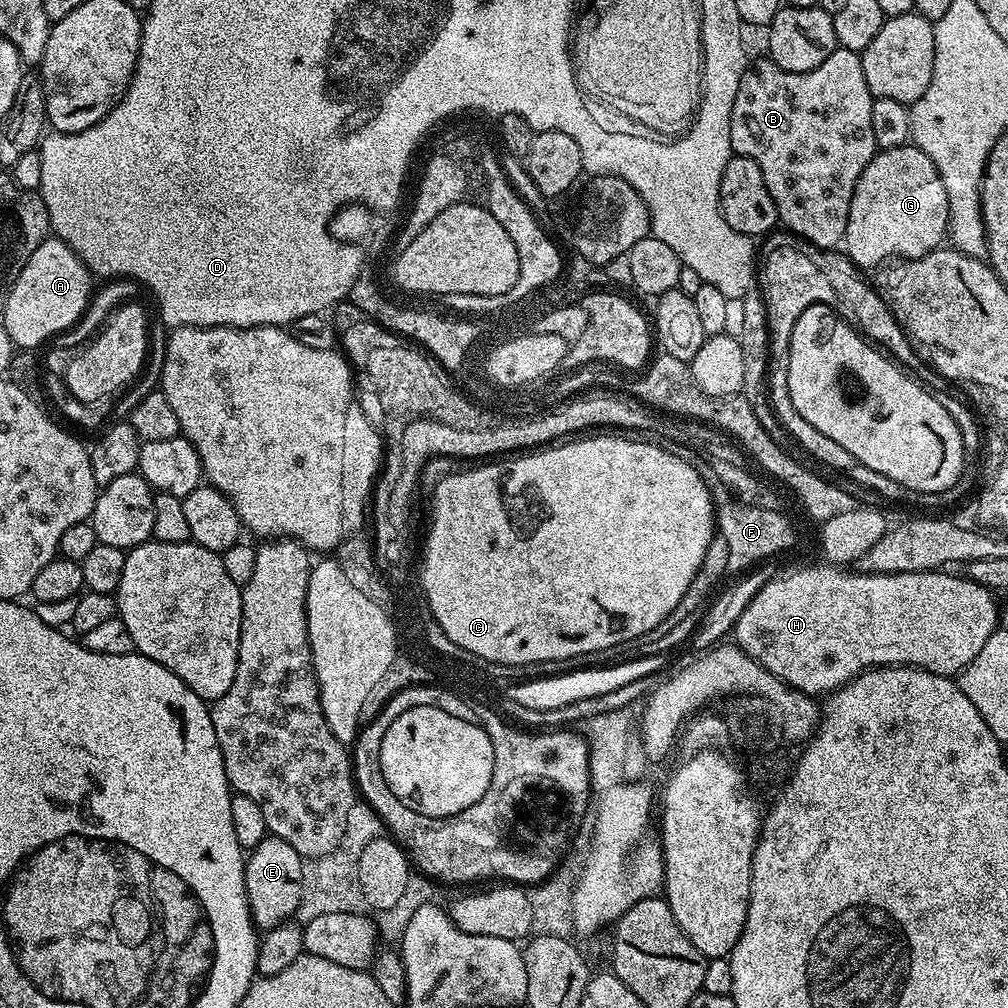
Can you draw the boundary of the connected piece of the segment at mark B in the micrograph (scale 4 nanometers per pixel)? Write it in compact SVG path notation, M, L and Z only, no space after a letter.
M838 46L822 66L814 66L809 72L787 72L770 58L763 58L757 64L755 61L742 74L742 82L738 82L738 94L730 114L733 153L758 162L762 178L766 178L766 190L774 198L779 223L785 224L783 227L789 233L800 235L801 241L825 250L835 249L843 241L854 186L878 151L870 126L874 97L870 86L866 86L860 57L861 53Z

